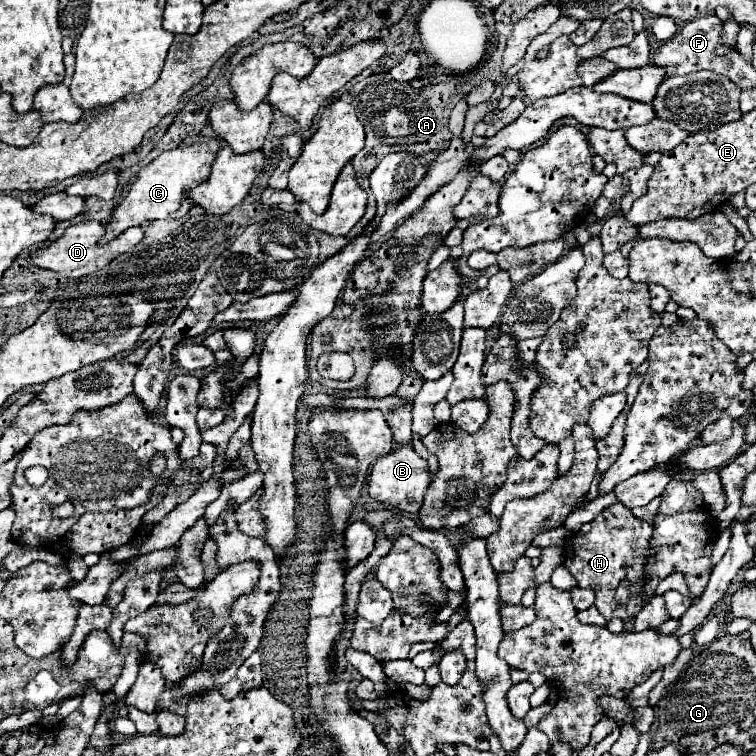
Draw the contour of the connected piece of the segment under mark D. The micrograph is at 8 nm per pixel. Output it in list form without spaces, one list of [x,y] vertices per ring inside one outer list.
[[[81,221],[77,225],[67,227],[67,231],[63,233],[63,237],[59,237],[57,241],[53,241],[49,247],[45,249],[35,249],[31,253],[31,261],[33,265],[41,267],[41,269],[51,269],[51,271],[59,271],[65,277],[83,277],[89,275],[105,265],[109,265],[115,257],[119,257],[121,253],[127,253],[131,247],[135,247],[141,239],[143,239],[143,227],[137,229],[127,229],[125,233],[121,233],[121,237],[109,241],[107,245],[99,245],[99,237],[103,235],[103,225],[99,221]]]

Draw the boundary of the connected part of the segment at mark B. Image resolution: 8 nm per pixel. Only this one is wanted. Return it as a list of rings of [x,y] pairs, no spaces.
[[[403,445],[375,461],[371,467],[371,473],[367,477],[367,491],[375,501],[381,501],[385,505],[391,505],[395,509],[407,511],[407,513],[417,513],[421,509],[421,501],[431,485],[433,475],[429,473],[427,461],[421,459],[411,445]]]

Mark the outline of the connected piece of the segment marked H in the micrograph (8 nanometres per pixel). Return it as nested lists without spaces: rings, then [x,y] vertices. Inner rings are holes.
[[[613,503],[591,521],[591,529],[587,533],[575,533],[567,539],[563,565],[577,579],[579,587],[595,591],[595,607],[605,617],[605,621],[611,619],[625,621],[629,617],[635,617],[647,603],[647,599],[641,595],[641,589],[645,583],[647,559],[651,555],[651,537],[653,521],[637,521],[637,517],[633,517],[633,513],[625,505]],[[625,577],[633,583],[633,595],[627,607],[617,607],[613,601],[615,587]]]

